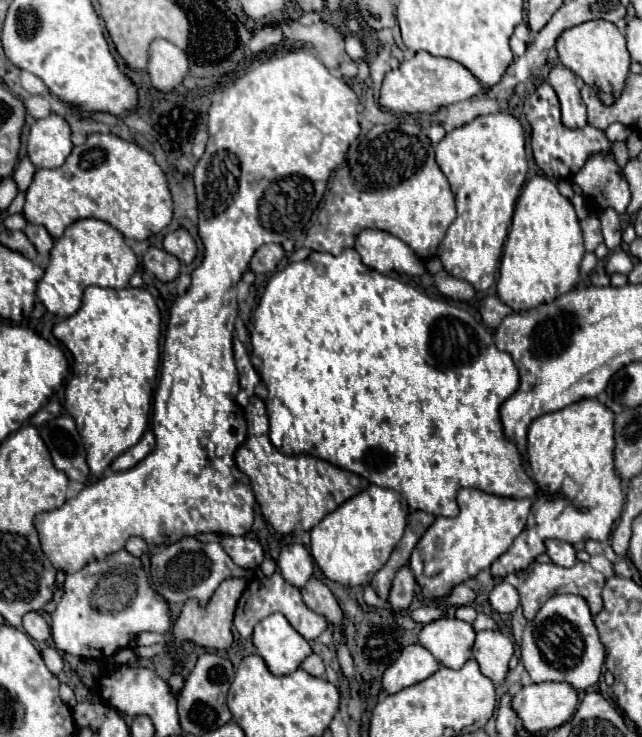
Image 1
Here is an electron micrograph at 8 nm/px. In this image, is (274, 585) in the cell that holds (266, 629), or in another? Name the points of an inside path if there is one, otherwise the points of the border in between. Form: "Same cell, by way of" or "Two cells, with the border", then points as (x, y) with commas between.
Two cells, with the border (251, 641), (255, 626), (275, 612), (283, 614), (289, 621), (289, 624), (305, 640), (310, 641)

